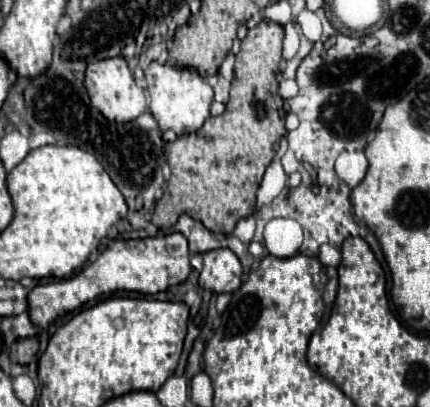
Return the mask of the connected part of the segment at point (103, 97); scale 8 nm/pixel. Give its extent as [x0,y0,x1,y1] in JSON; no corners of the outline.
[85,56,147,122]

